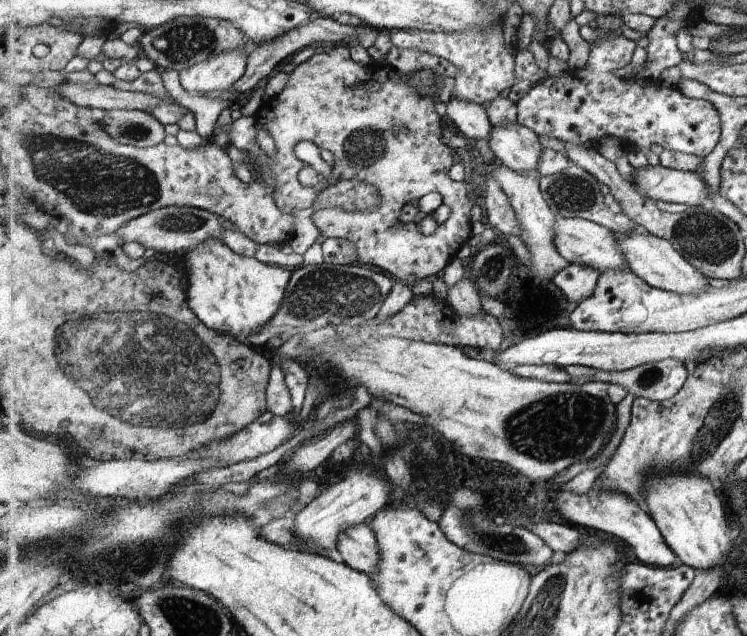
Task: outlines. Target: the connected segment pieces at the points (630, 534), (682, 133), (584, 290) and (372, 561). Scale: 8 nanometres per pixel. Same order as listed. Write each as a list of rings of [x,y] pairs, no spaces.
[[[598,480],[595,481],[592,489],[584,495],[564,491],[558,492],[556,502],[555,508],[570,523],[584,531],[587,530],[587,532],[597,534],[604,532],[619,538],[633,549],[641,563],[653,567],[679,567],[684,565],[678,554],[667,545],[662,530],[658,528],[654,518],[650,516],[649,511],[644,506],[637,504],[626,495],[601,490]]]
[[[619,34],[614,38],[600,40],[599,42],[593,44],[590,60],[583,69],[568,68],[563,76],[549,76],[531,88],[530,92],[518,102],[518,124],[533,130],[539,137],[546,136],[555,138],[559,141],[563,141],[565,144],[572,143],[575,145],[589,146],[597,145],[599,140],[604,140],[605,138],[617,138],[623,144],[623,146],[625,146],[627,151],[635,153],[641,151],[643,154],[645,154],[651,151],[651,148],[657,144],[660,145],[663,150],[666,149],[678,151],[703,158],[710,156],[715,151],[715,148],[718,147],[720,137],[722,136],[722,118],[716,107],[710,101],[691,99],[690,97],[685,96],[685,94],[682,94],[678,86],[668,88],[658,82],[639,83],[635,80],[635,78],[619,78],[619,76],[615,74],[615,70],[619,69],[620,67],[627,66],[627,64],[631,62],[631,58],[633,58],[633,54],[635,54],[636,47],[636,42],[629,40],[629,38],[626,38],[626,36],[622,34]]]
[[[573,264],[553,279],[569,303],[583,303],[595,293],[601,273],[586,265]]]
[[[369,523],[355,526],[343,533],[337,550],[343,563],[359,573],[373,576],[380,570],[382,553],[378,538]]]

